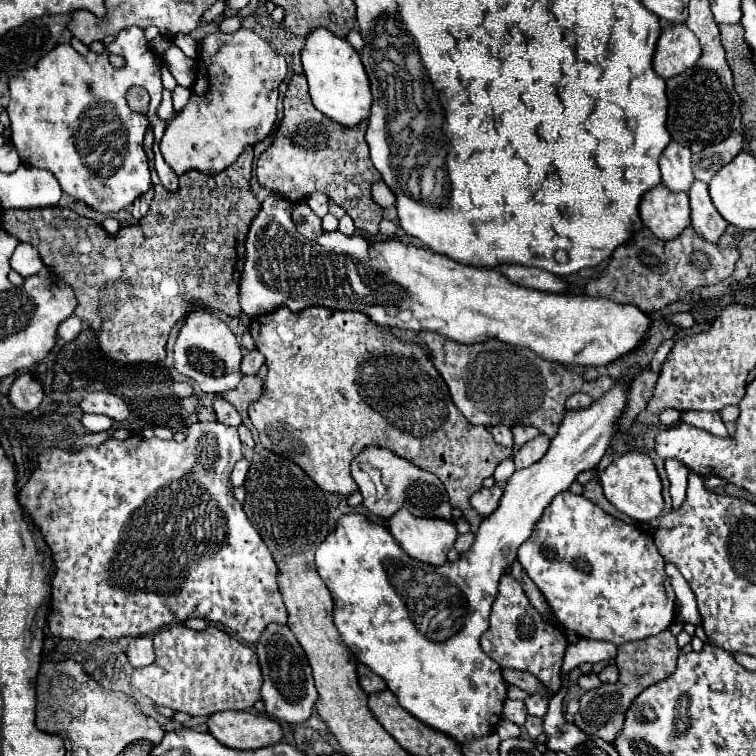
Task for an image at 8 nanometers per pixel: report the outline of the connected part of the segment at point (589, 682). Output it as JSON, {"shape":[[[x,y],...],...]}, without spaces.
{"shape":[[[591,672],[591,674],[581,674],[581,678],[577,680],[577,684],[579,684],[581,688],[585,688],[585,690],[593,690],[593,688],[601,686],[601,680],[597,678],[595,672]]]}

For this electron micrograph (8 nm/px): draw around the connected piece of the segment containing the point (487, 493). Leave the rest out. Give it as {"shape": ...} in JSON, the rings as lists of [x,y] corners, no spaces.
{"shape":[[[495,484],[493,488],[481,488],[481,490],[477,490],[471,498],[469,498],[469,504],[471,504],[471,508],[477,512],[477,514],[481,514],[481,516],[489,516],[495,508],[497,508],[497,504],[499,504],[499,500],[501,500],[501,488]]]}

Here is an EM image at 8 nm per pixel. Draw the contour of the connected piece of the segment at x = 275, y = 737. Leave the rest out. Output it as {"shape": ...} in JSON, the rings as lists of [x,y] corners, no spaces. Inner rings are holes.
{"shape":[[[245,710],[217,712],[207,726],[221,744],[237,750],[265,748],[283,740],[283,728],[275,720]]]}

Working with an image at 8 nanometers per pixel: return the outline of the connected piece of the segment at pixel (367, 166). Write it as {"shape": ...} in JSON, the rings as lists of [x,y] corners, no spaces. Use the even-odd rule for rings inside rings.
{"shape":[[[293,74],[289,78],[289,88],[283,98],[283,114],[273,144],[259,156],[259,184],[291,202],[305,200],[313,192],[323,192],[353,218],[357,230],[377,234],[383,208],[371,198],[371,186],[381,180],[381,174],[369,160],[369,148],[365,142],[367,122],[363,120],[357,128],[341,128],[341,124],[333,124],[333,120],[317,112],[311,104],[303,74]]]}

